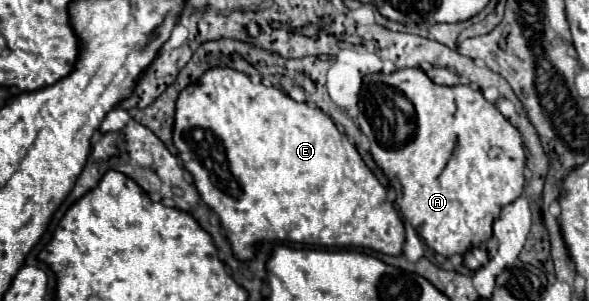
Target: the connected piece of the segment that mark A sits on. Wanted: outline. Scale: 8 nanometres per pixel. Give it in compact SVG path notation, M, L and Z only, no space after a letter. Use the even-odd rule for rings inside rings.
M403 68L391 74L369 74L365 76L365 82L369 84L365 86L367 98L365 110L359 116L359 128L371 142L373 160L383 168L391 187L397 190L397 204L405 220L431 250L445 258L465 254L469 248L487 242L493 236L491 226L501 208L517 200L523 192L525 146L519 130L483 98L485 88L479 88L477 84L475 90L461 84L439 86L419 68Z

